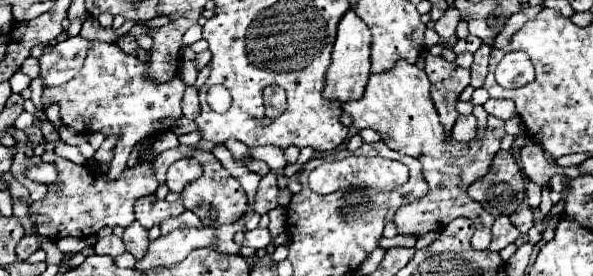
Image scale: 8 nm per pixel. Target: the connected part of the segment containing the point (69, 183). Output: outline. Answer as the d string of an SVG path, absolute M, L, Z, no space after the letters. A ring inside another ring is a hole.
M46 142L42 160L52 162L56 166L58 180L54 184L48 184L48 194L42 200L32 202L32 206L28 210L30 222L36 232L26 234L20 240L20 244L16 246L16 256L20 260L28 260L30 254L40 250L42 238L48 238L48 240L58 240L58 238L66 238L66 236L88 238L90 234L94 236L104 226L110 226L110 228L130 226L134 222L134 212L132 212L134 202L140 196L154 194L158 188L158 180L156 180L156 174L154 174L154 168L150 162L138 162L134 168L126 168L120 178L110 180L104 174L100 174L100 178L94 176L86 166L78 166L74 162L68 162L68 160L56 156L54 142ZM88 172L90 172L90 176L88 176ZM98 180L100 180L100 188L96 186Z

